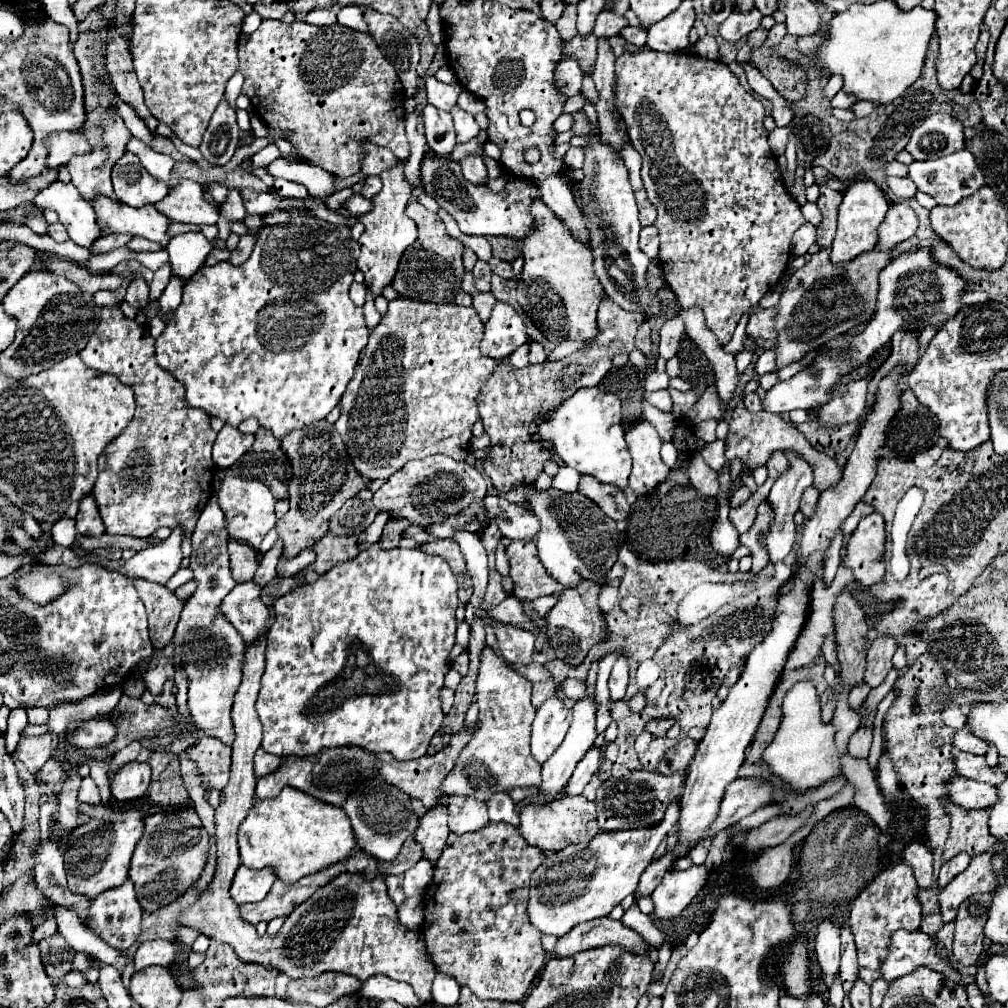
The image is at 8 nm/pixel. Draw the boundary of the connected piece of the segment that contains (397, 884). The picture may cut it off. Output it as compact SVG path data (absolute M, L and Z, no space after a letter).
M387 876L387 890L389 890L389 898L395 902L395 906L401 906L405 902L405 894L403 894L403 878L401 876Z

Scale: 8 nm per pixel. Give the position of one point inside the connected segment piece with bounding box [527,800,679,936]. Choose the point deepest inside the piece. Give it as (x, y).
(580, 883)

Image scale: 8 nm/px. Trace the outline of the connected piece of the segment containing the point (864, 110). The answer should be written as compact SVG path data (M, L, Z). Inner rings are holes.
M863 101L857 102L850 109L856 118L863 118L871 114L877 107L879 107L879 105L873 104L872 102Z

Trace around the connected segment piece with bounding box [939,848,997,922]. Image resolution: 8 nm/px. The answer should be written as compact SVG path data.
M995 848L989 852L983 852L971 860L967 870L957 874L949 886L939 890L939 908L941 908L941 918L943 922L951 922L957 914L957 908L963 900L971 898L977 892L991 892L995 890L995 874L991 868L989 858L993 856Z

